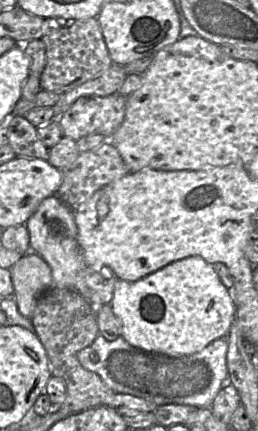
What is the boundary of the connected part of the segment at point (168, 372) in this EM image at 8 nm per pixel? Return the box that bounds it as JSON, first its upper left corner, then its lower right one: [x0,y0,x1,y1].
[77,334,230,408]

